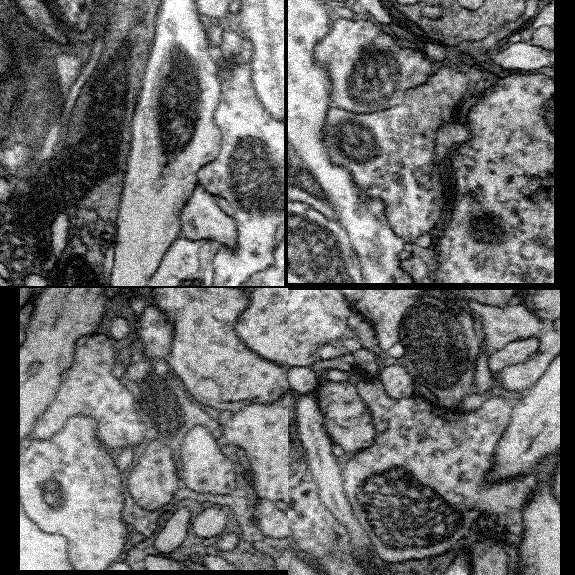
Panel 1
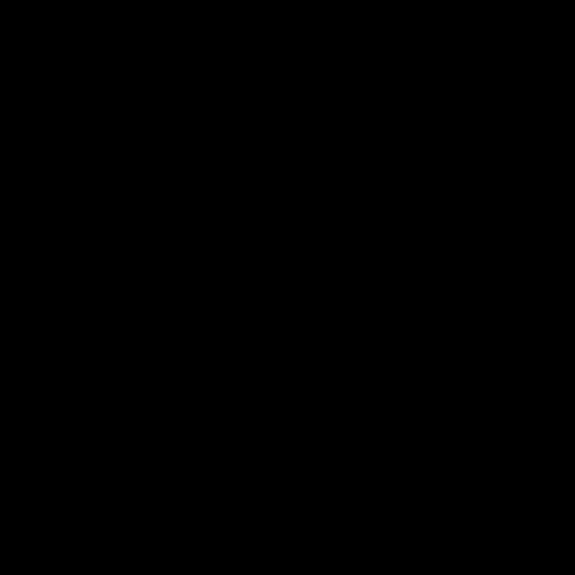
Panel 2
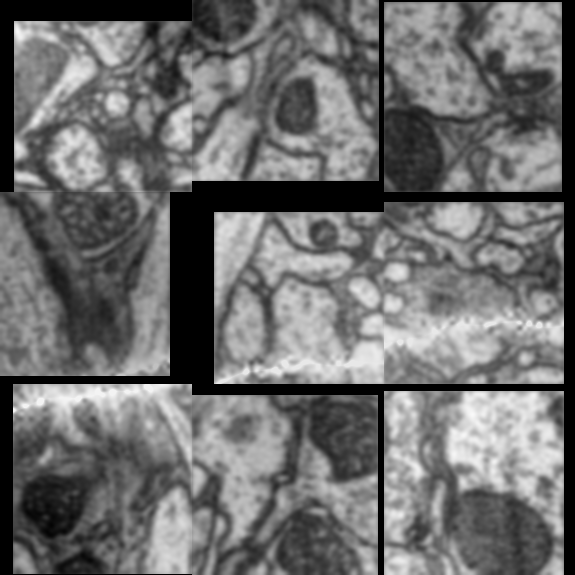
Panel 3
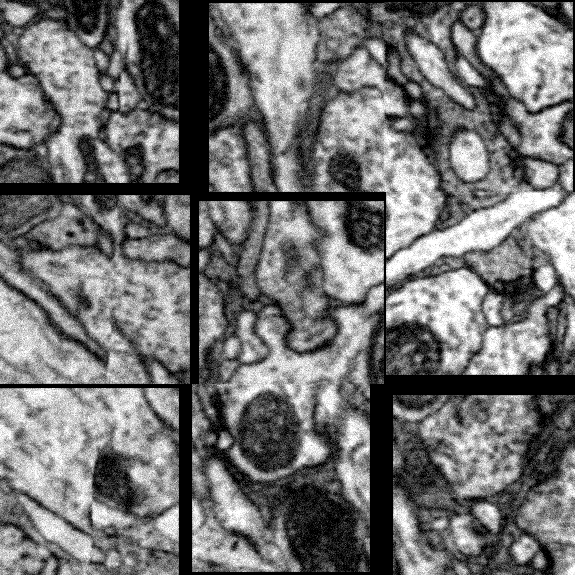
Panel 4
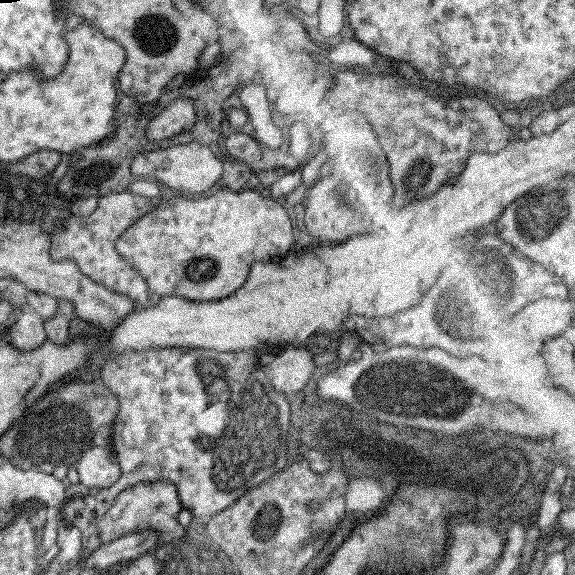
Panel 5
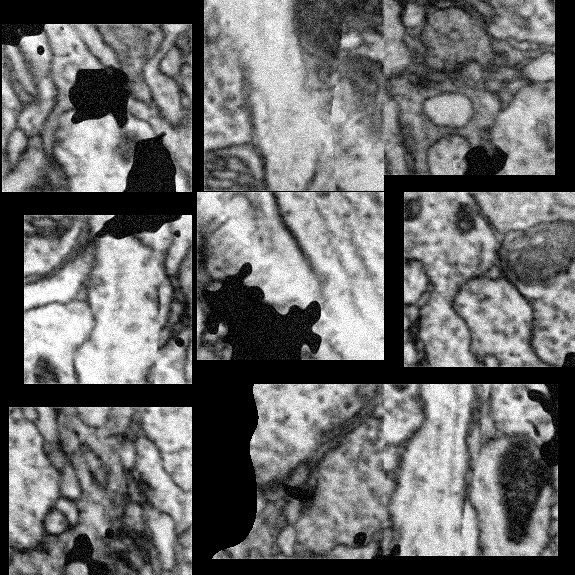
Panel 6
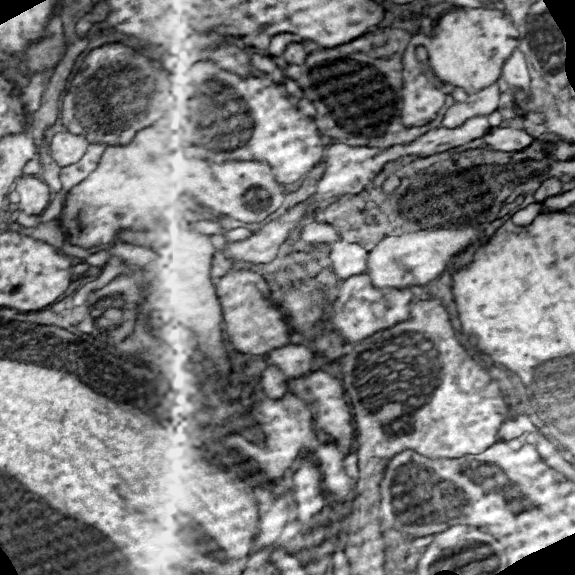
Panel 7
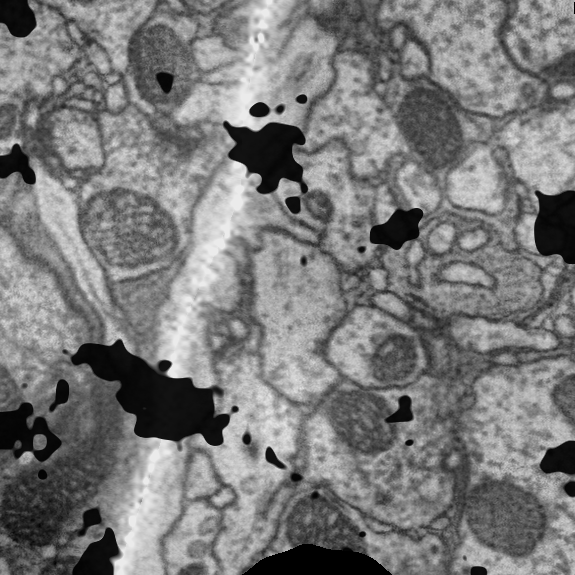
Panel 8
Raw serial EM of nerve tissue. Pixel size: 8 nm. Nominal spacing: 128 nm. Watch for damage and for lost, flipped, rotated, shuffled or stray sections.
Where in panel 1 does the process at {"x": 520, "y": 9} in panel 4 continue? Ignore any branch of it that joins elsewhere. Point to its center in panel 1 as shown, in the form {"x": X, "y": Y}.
{"x": 205, "y": 314}

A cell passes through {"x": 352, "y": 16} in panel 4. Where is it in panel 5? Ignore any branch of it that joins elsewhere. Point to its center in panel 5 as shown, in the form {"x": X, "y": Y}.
{"x": 57, "y": 329}

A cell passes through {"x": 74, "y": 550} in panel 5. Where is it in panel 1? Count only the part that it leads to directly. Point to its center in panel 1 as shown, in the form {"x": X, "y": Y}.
{"x": 327, "y": 352}

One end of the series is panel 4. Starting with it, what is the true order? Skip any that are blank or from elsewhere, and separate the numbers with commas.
4, 6, 5, 1, 8, 3, 7

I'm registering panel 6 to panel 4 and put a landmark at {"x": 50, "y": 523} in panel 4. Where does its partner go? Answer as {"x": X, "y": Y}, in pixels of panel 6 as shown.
{"x": 181, "y": 154}

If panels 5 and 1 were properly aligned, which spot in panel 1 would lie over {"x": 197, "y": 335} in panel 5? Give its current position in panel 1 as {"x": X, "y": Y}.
{"x": 533, "y": 488}

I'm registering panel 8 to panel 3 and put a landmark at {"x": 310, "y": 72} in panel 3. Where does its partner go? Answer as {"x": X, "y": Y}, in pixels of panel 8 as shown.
{"x": 325, "y": 73}

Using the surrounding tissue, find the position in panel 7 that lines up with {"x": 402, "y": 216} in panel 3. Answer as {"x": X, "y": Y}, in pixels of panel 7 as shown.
{"x": 369, "y": 138}

